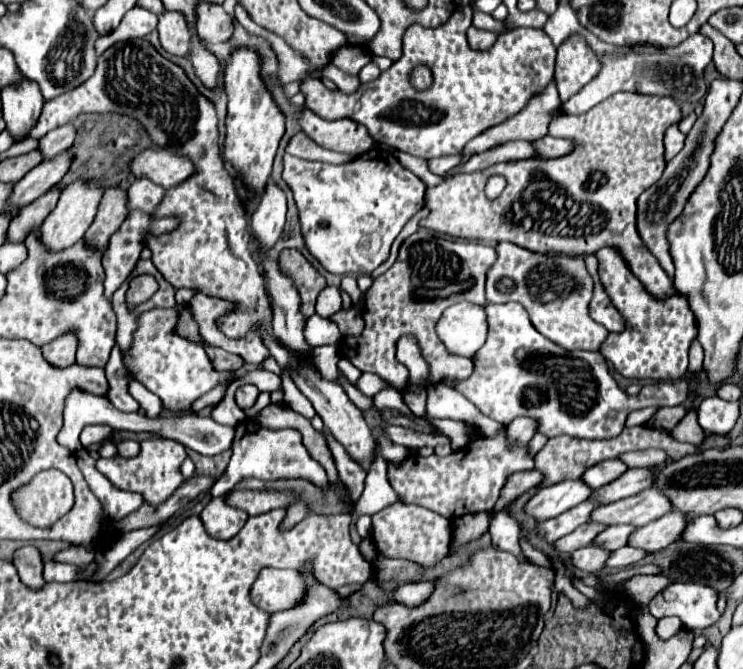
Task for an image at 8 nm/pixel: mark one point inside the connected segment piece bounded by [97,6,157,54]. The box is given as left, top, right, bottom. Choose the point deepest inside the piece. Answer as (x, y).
(137, 23)

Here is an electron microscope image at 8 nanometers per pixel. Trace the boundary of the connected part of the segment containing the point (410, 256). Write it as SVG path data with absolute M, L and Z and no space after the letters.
M417 230L399 248L397 262L365 292L365 330L355 338L353 358L347 358L357 370L373 372L397 388L405 388L409 376L407 368L395 358L395 342L403 334L417 336L423 358L427 358L433 384L447 376L465 380L473 374L473 362L467 358L457 358L439 340L435 324L445 308L467 300L477 306L485 306L485 270L495 262L497 252L491 246L479 242L453 242L431 230Z

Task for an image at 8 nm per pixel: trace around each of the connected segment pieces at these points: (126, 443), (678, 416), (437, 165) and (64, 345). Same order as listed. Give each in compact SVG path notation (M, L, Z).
M121 440L121 442L117 442L117 450L119 450L119 456L125 456L125 458L135 456L137 450L139 450L139 442L135 442L135 440Z
M677 406L677 408L661 408L647 424L651 426L657 426L659 430L665 430L665 432L671 432L679 420L683 420L687 414L687 408L685 406Z
M447 156L447 158L435 158L429 160L429 170L433 170L433 174L447 178L447 172L451 168L455 168L461 162L461 156Z
M65 334L45 346L41 346L43 358L55 366L55 368L67 368L71 364L75 364L75 350L77 350L77 338L73 338L73 334Z

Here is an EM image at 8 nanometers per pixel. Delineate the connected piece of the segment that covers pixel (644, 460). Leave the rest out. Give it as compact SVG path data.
M641 450L641 452L629 452L623 454L621 460L631 468L643 468L643 466L663 466L667 462L665 450Z

